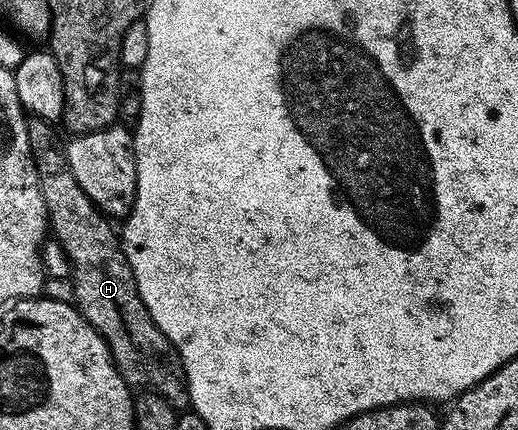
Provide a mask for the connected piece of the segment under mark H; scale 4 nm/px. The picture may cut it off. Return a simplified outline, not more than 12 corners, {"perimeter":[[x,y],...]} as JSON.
{"perimeter":[[28,121],[74,304],[128,386],[190,405],[113,222],[47,121]]}

